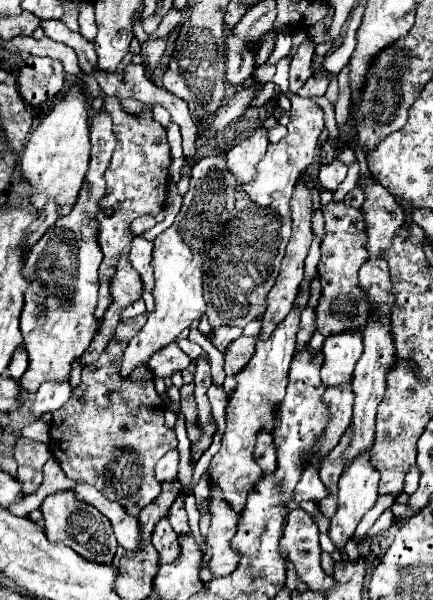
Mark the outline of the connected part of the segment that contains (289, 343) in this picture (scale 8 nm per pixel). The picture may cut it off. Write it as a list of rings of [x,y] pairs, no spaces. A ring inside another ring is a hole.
[[[293,306],[289,316],[277,324],[277,328],[271,332],[271,336],[265,340],[261,336],[255,338],[255,354],[249,360],[249,364],[235,376],[237,388],[229,396],[227,406],[227,428],[223,432],[223,444],[219,454],[211,460],[211,482],[219,484],[225,492],[225,500],[235,508],[235,512],[241,512],[247,500],[247,494],[253,490],[257,480],[261,480],[263,472],[255,464],[253,448],[255,448],[255,436],[261,428],[273,430],[277,426],[275,420],[275,404],[279,404],[285,396],[285,384],[287,384],[287,372],[289,362],[295,354],[295,334],[299,330],[301,310]]]

